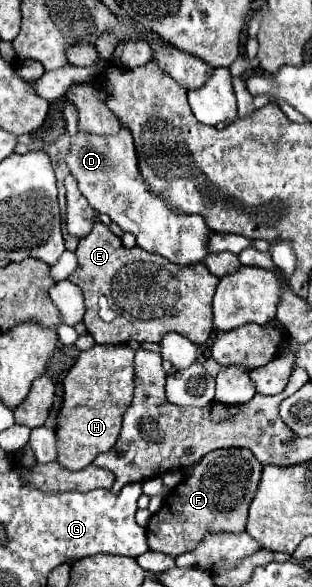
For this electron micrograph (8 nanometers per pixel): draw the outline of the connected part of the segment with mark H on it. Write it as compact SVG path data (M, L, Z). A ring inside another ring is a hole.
M95 344L79 354L79 360L63 380L63 406L57 416L57 462L69 470L81 470L101 452L107 452L119 438L121 418L133 400L133 356L127 344Z

